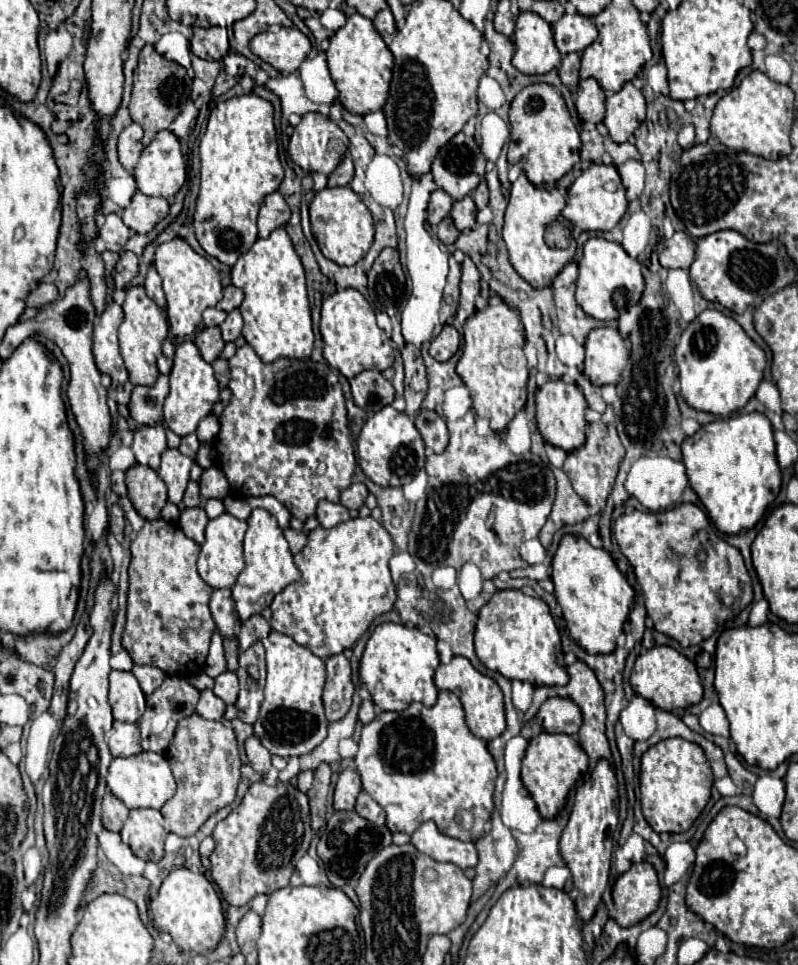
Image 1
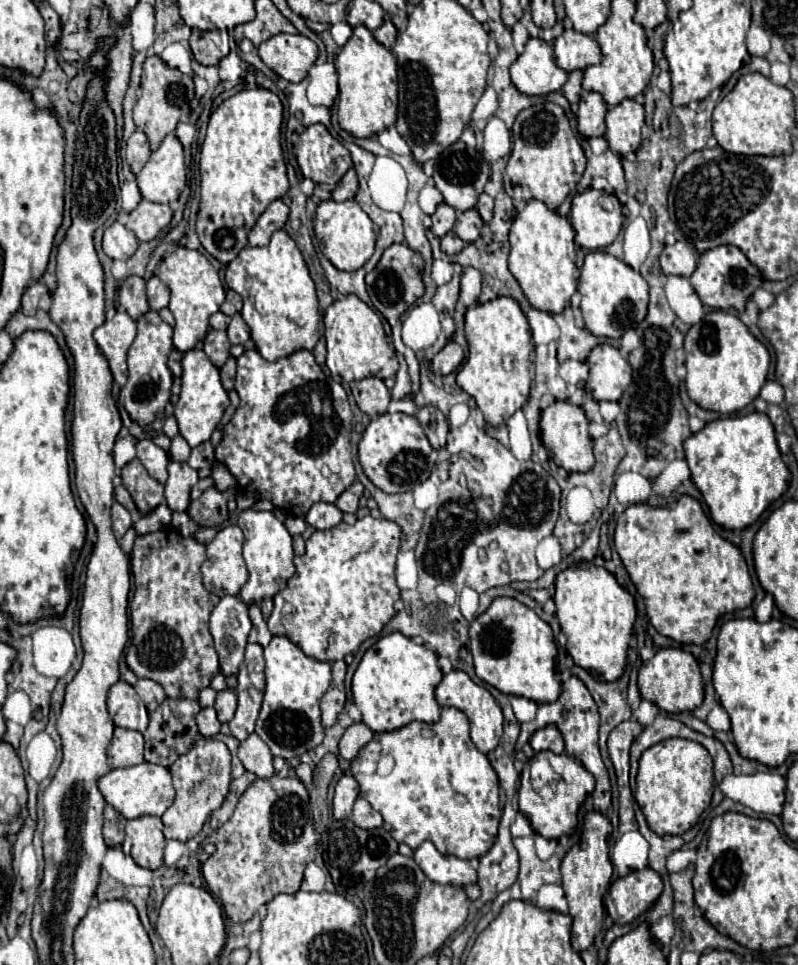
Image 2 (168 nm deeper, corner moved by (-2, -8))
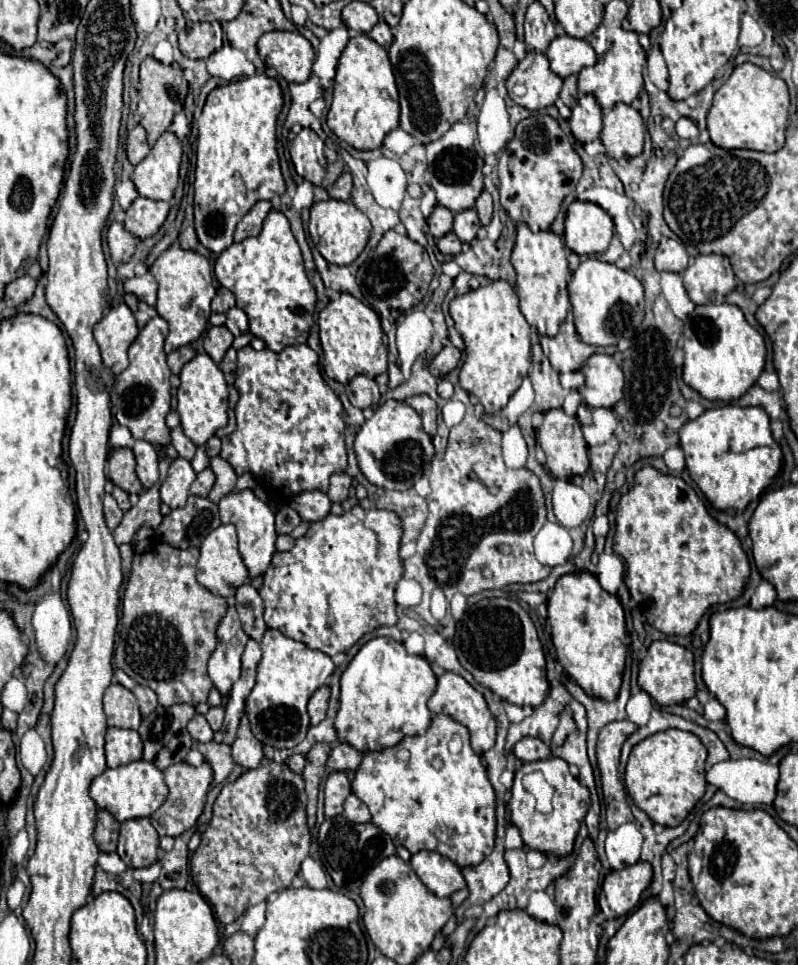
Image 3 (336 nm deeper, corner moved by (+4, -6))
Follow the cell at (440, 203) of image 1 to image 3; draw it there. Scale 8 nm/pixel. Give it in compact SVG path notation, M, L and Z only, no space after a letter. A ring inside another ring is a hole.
M436 205L432 215L428 217L428 227L430 227L430 235L434 239L440 239L444 237L446 233L452 231L452 221L454 221L454 215L450 209L442 207L442 205Z

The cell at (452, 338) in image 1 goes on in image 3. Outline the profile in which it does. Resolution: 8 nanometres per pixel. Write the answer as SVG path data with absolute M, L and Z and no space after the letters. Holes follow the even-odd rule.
M446 345L430 363L430 373L436 377L444 377L450 373L460 361L460 351L454 345Z

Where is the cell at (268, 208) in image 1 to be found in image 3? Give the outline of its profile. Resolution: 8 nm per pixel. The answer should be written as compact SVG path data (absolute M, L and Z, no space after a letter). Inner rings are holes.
M258 201L246 215L244 219L236 225L236 233L234 233L234 241L244 241L248 237L258 237L264 217L272 211L272 203L270 201Z

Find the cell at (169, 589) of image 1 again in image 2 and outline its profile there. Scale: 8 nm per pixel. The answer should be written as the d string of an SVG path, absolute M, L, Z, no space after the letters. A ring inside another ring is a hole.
M166 527L148 535L136 537L130 557L134 575L134 599L130 603L132 639L126 649L126 663L136 677L152 679L160 683L170 699L198 699L200 689L210 687L218 669L218 655L208 629L212 609L220 603L220 597L208 593L202 585L200 567L206 561L206 547L196 537L182 537L176 529Z

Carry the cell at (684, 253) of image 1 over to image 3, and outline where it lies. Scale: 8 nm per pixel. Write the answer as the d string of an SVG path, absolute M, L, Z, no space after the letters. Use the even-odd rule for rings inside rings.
M664 237L656 251L656 269L658 271L674 271L674 273L684 273L688 265L688 251L682 243Z

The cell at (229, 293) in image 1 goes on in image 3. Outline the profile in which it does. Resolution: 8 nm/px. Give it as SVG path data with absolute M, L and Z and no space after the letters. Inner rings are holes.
M220 287L218 293L216 293L216 297L214 297L214 301L212 301L212 311L226 313L230 307L234 307L234 295L228 289Z

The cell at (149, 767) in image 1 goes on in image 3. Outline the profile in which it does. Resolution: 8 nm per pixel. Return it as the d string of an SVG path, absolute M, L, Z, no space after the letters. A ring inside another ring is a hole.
M134 761L128 765L120 765L116 769L106 769L98 775L90 785L90 797L96 801L98 807L106 809L116 817L116 821L128 821L138 817L150 817L168 797L168 787L164 783L162 771L156 769L148 761Z

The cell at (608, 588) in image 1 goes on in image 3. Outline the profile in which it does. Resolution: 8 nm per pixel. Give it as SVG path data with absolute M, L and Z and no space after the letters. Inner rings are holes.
M578 571L578 573L562 575L562 577L556 581L552 593L548 593L548 621L550 621L550 625L552 625L552 643L554 643L554 649L556 649L556 657L558 657L558 661L562 663L564 671L566 671L588 695L600 697L600 699L606 699L606 701L616 699L616 695L618 695L618 691L620 691L620 683L622 683L622 673L624 673L624 665L626 665L628 651L627 646L624 645L624 641L626 641L625 613L622 605L620 605L620 601L618 601L618 597L616 597L616 595L610 595L608 591L604 591L604 589L600 587L598 579L596 579L590 571Z

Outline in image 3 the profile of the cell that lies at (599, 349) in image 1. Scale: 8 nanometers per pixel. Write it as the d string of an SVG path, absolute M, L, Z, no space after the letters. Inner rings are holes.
M594 353L588 357L582 369L586 383L582 397L590 407L614 407L622 399L624 373L612 359L612 355Z

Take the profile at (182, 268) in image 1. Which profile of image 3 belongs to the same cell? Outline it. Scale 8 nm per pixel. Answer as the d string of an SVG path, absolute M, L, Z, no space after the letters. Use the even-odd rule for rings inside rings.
M180 245L168 247L150 267L150 273L158 281L158 301L156 301L156 311L162 319L168 321L170 333L164 341L164 351L176 351L192 341L196 341L210 317L210 301L216 295L216 289L212 285L212 267L206 257L198 255L196 251L186 251L180 249Z

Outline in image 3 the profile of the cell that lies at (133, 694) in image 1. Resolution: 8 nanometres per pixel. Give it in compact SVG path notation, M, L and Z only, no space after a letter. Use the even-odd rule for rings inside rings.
M112 683L104 693L104 713L108 717L108 725L122 729L138 729L140 727L140 711L136 705L136 697L132 691L124 689L120 683Z

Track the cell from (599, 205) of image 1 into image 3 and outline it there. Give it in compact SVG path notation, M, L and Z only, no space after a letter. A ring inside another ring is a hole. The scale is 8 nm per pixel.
M572 201L566 211L566 247L578 255L604 253L614 235L612 217L590 201Z

